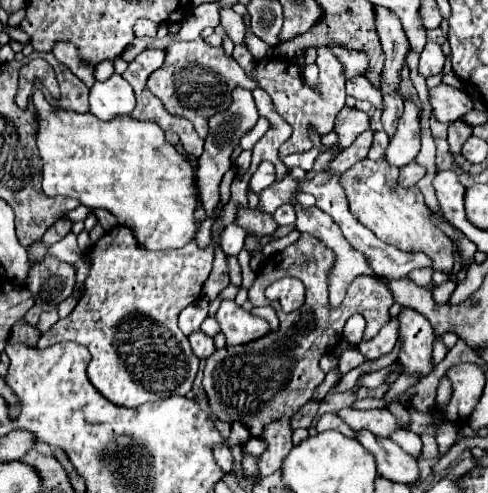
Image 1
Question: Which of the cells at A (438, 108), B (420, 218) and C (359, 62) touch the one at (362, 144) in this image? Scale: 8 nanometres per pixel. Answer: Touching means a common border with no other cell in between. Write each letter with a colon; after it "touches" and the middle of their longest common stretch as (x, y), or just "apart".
A: apart
B: touches (353, 165)
C: apart

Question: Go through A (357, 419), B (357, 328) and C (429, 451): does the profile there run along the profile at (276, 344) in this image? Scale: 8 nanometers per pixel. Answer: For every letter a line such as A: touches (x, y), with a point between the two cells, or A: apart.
A: apart
B: touches (364, 320)
C: apart

